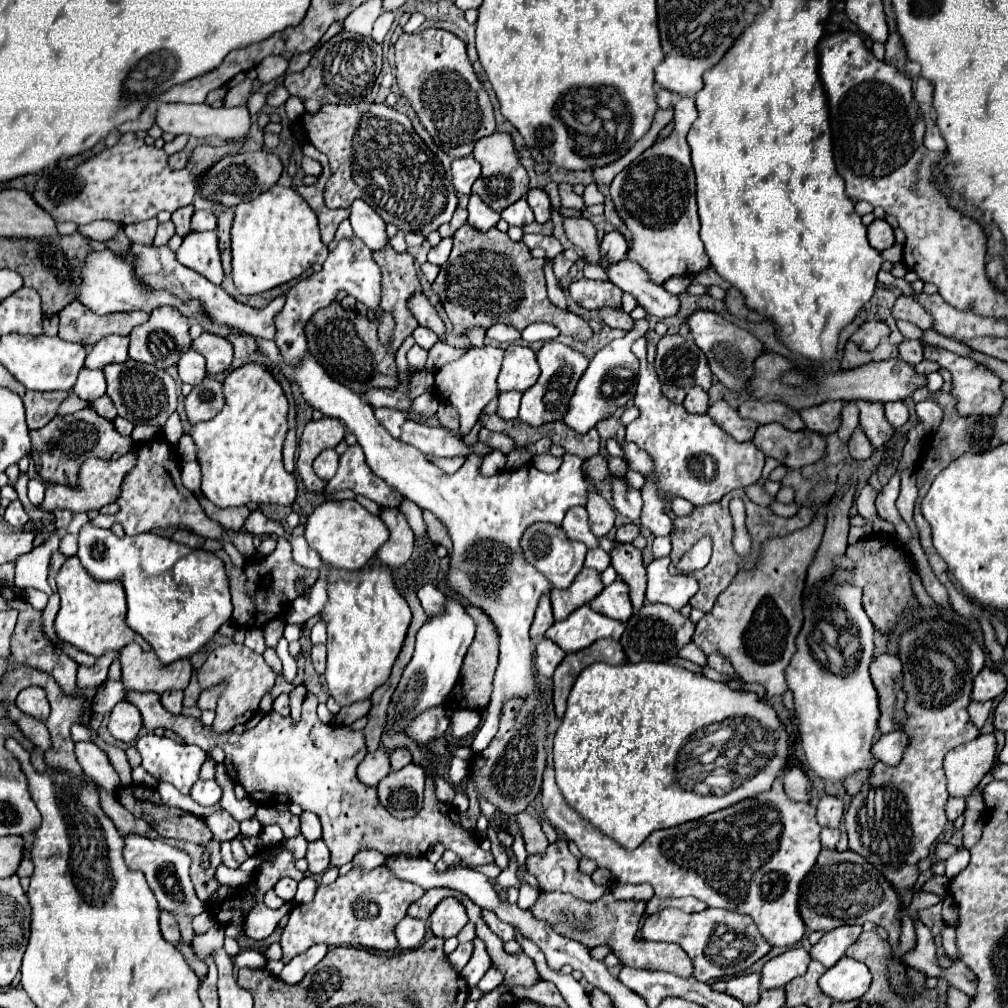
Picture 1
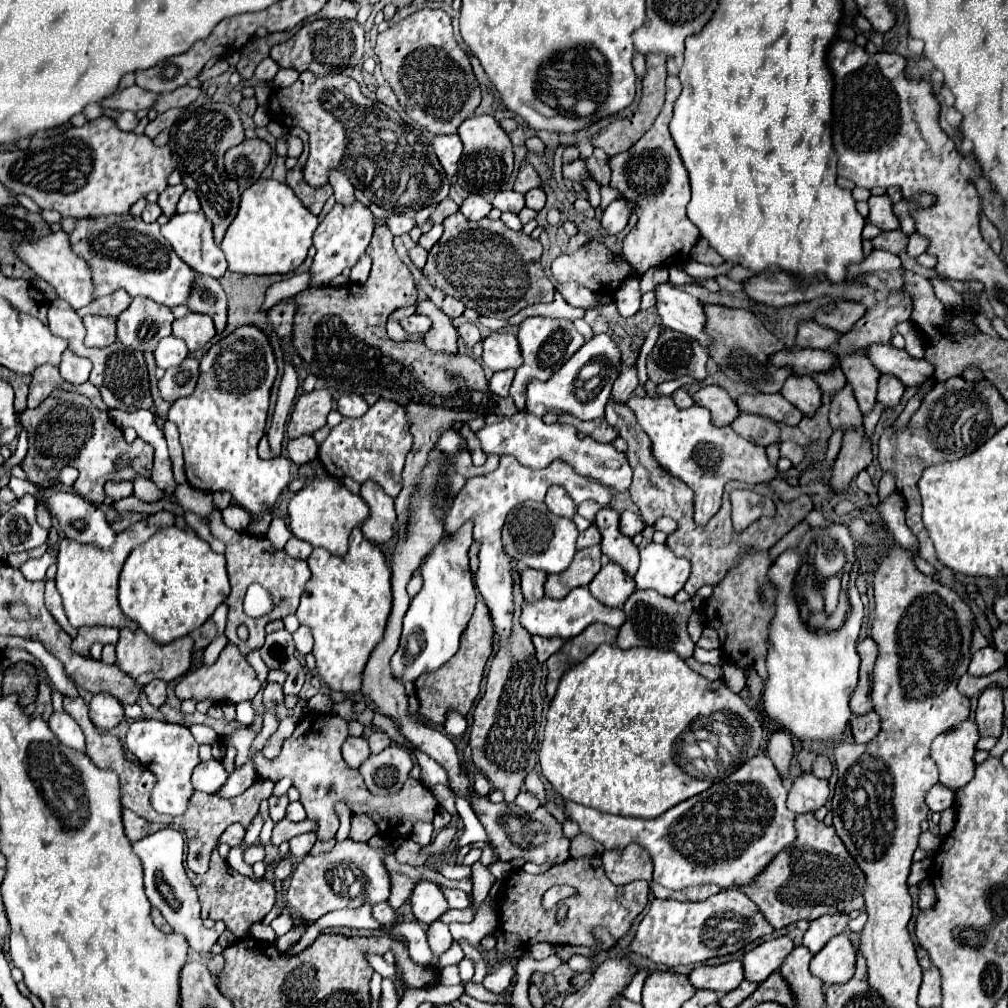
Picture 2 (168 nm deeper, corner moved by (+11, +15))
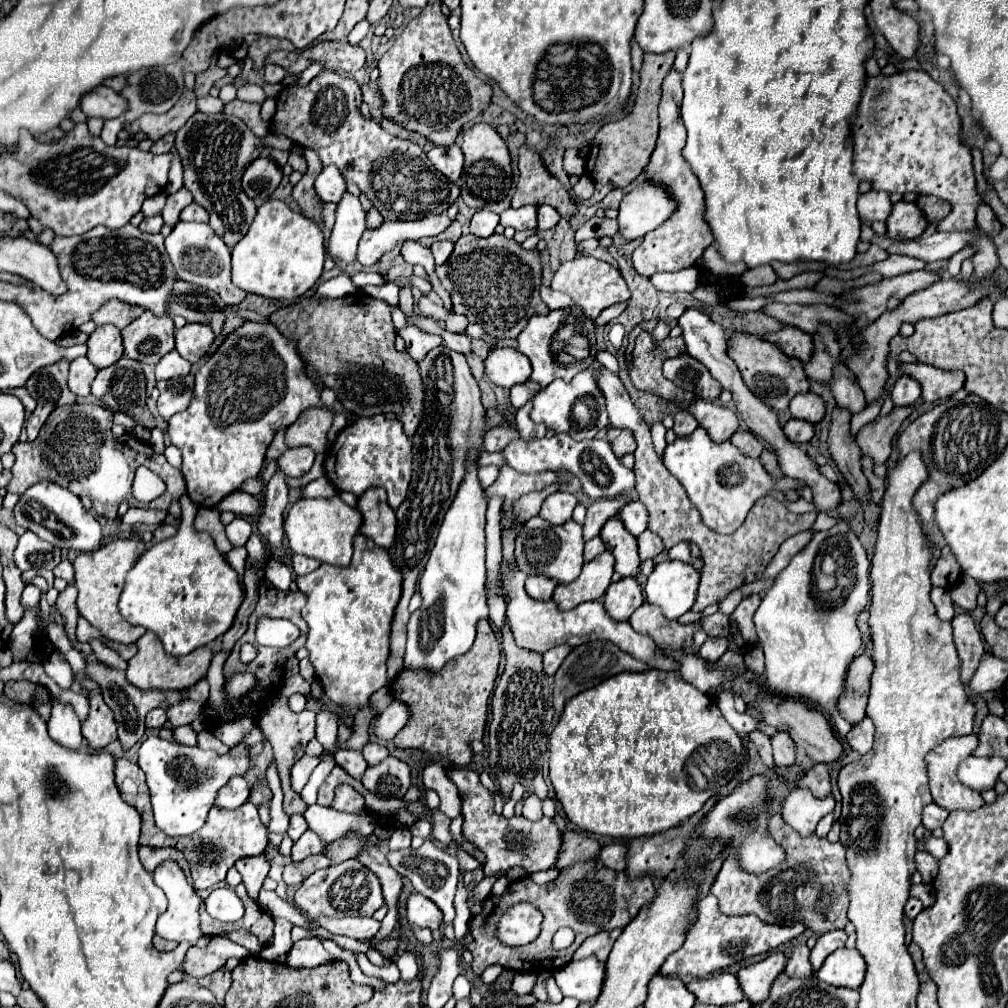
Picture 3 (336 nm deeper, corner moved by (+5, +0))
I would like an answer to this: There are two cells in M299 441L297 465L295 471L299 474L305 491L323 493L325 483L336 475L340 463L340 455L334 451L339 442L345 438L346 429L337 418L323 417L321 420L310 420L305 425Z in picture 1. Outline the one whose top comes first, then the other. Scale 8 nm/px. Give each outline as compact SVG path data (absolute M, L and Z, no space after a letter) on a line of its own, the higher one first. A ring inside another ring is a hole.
M323 417L321 420L310 420L305 425L299 441L297 465L305 491L323 493L324 480L314 472L313 463L316 457L326 449L334 449L345 438L346 429L337 418Z
M326 449L316 457L313 463L314 472L324 483L328 483L336 475L339 463L340 455L334 449Z

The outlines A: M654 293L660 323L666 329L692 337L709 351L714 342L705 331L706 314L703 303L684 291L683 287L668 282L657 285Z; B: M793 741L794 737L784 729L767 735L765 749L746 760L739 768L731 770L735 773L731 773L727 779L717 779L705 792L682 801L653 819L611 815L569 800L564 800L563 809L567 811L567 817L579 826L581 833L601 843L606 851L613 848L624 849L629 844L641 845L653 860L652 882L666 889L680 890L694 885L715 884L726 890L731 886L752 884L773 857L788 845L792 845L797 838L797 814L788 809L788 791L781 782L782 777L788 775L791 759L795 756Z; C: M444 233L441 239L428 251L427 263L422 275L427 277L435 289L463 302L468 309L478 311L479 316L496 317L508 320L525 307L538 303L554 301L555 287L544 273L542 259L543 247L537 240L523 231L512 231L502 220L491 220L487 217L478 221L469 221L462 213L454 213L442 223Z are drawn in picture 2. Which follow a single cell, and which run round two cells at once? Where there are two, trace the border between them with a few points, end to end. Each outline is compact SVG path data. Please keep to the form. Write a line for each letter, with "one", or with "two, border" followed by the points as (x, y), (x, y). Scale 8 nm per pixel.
A: one
B: two, border (764, 749), (765, 754), (782, 776)
C: one

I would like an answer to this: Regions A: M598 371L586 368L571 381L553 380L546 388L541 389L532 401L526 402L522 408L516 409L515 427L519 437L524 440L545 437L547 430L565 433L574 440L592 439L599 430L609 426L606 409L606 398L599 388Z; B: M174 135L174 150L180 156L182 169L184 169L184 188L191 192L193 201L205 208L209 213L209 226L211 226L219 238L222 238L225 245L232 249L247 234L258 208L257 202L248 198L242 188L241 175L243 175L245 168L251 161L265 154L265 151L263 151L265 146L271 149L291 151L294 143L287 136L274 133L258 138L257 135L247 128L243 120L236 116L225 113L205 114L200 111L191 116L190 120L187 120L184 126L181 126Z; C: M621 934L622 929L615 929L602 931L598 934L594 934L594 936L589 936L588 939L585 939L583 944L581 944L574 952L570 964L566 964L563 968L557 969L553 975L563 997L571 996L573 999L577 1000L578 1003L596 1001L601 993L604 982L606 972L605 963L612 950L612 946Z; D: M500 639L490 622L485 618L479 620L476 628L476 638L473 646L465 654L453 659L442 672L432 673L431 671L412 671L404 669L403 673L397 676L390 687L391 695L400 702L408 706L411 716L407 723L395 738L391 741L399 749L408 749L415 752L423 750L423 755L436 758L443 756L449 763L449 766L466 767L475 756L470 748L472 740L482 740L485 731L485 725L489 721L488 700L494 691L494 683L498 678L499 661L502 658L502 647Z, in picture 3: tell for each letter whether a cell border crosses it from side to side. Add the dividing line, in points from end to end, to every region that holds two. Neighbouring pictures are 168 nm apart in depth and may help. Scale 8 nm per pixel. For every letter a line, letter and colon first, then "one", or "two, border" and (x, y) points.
A: two, border (532, 401), (530, 419), (537, 423), (541, 422), (547, 429)
B: one
C: two, border (572, 961), (584, 957), (595, 957), (604, 964)
D: one

